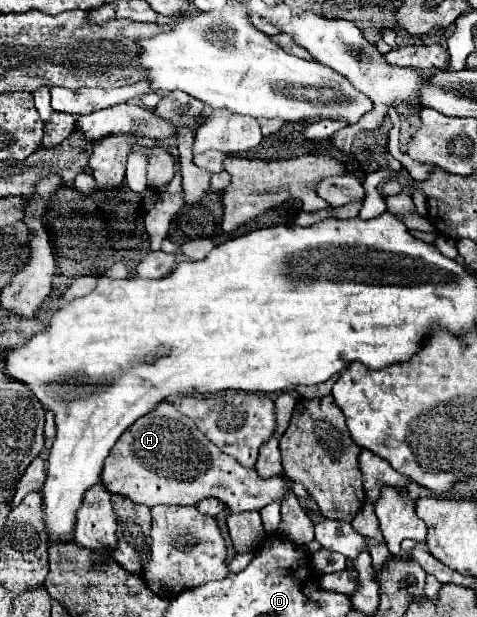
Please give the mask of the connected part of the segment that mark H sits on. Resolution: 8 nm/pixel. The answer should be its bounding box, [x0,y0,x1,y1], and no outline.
[102,403,288,513]

